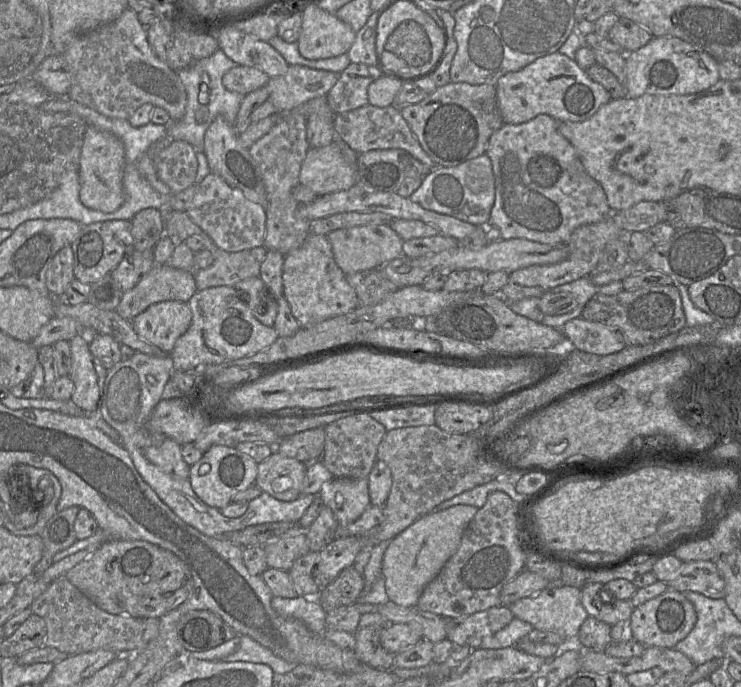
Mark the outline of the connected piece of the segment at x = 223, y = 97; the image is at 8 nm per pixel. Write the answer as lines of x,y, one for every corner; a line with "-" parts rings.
218,49
211,56
197,61
188,68
177,71
178,77
182,81
186,90
187,104
185,114
180,120
170,120
169,123
165,124
166,136
170,140
186,141
194,146
196,151
203,151
205,133
209,125
217,115
222,115
229,124
235,124
241,102
244,99
245,95
227,90
222,83
222,77
227,71
237,65
238,64
228,58
222,50

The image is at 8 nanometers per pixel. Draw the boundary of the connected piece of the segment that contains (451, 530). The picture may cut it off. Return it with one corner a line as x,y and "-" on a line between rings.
453,505
417,519
394,537
384,553
382,576
391,602
404,607
416,606
422,591
441,571
457,550
463,534
478,509
471,505

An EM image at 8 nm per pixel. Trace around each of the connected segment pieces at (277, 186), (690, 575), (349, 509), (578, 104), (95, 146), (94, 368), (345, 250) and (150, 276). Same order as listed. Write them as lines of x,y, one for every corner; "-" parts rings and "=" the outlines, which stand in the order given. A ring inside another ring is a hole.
295,111
279,114
279,120
271,130
248,149
259,165
268,199
268,204
264,208
266,233
263,246
285,256
299,248
311,233
310,222
296,217
299,203
292,196
292,190
299,185
301,166
310,146
304,116
=
711,560
682,562
679,574
669,582
668,589
693,591
712,599
724,599
725,582
=
333,478
323,484
319,498
324,506
329,507
340,525
347,525
357,520
371,505
367,479
=
559,52
540,57
518,71
506,73
498,79
495,89
497,106
503,122
514,125
528,122
540,114
551,116
558,122
582,122
611,101
608,91
603,86
592,81
574,59
=
87,126
78,166
81,203
89,209
104,213
116,211
125,200
123,187
125,166
126,157
123,142
108,131
=
80,334
70,339
69,344
71,369
68,376
74,383
70,400
85,411
95,411
107,369
93,357
89,343
=
386,224
338,229
330,232
326,237
332,248
336,264
345,274
379,268
403,256
404,240
=
155,263
153,268
133,288
124,292
116,312
123,319
132,320
154,303
166,300
188,302
197,291
194,272

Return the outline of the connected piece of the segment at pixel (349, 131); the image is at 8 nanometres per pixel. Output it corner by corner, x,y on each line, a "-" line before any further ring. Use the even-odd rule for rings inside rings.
370,104
337,114
333,120
336,137
346,143
354,152
361,154
372,150
402,149
431,169
435,164
421,147
398,107
376,107

